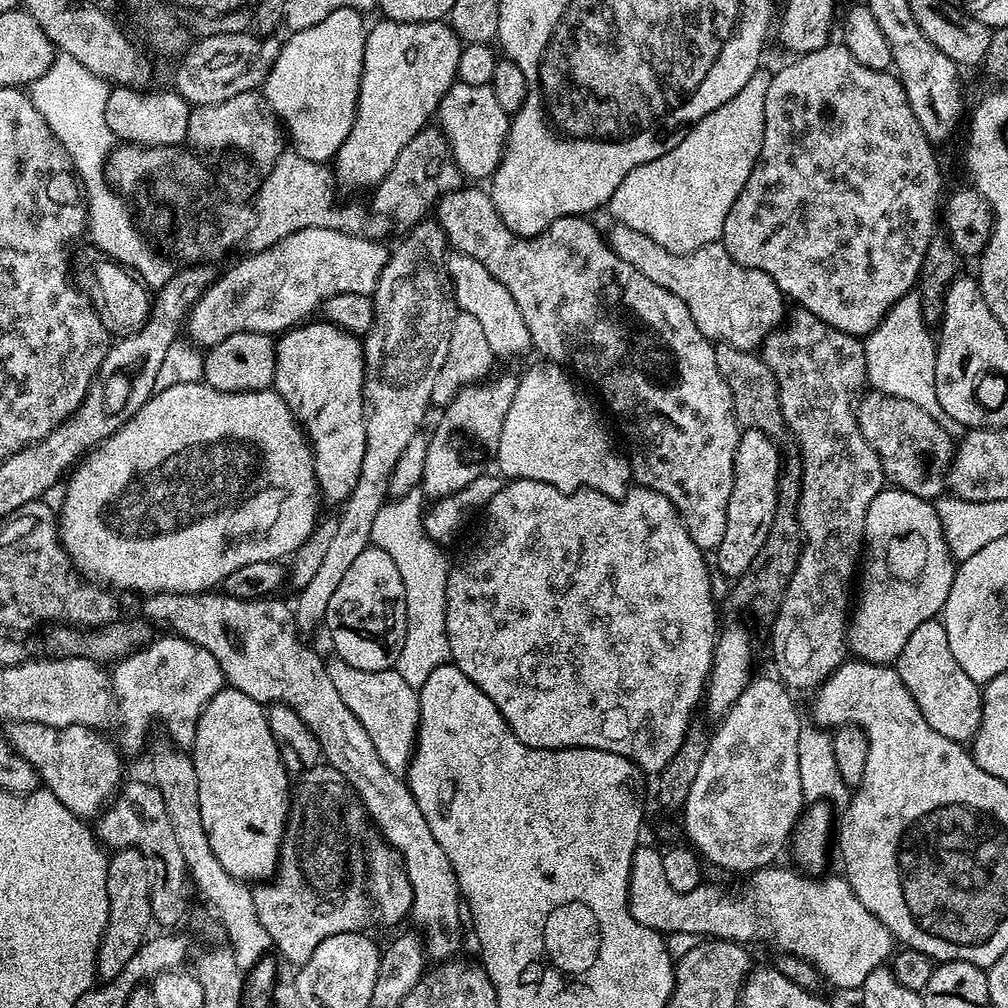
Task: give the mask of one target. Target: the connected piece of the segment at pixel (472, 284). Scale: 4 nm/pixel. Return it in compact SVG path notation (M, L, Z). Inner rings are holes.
M453 251L447 257L446 267L454 289L457 309L478 318L490 350L496 357L501 361L508 360L511 356L520 356L532 348L530 330L526 326L526 318L522 318L522 310L518 310L518 302L510 298L510 290L506 290L506 286L502 286L502 282L498 282L498 278L494 278L494 274L490 274L490 270L482 266L482 262Z

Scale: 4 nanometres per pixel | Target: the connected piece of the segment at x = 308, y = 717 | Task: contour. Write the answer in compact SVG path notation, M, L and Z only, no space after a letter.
M220 590L190 596L158 592L145 599L143 615L210 650L231 687L265 706L284 704L302 718L317 738L325 761L343 776L369 819L378 826L379 835L403 858L412 890L410 916L420 926L427 955L438 962L451 959L459 953L462 897L450 860L435 841L407 783L386 769L370 734L338 696L325 659L300 641L303 639L296 630L291 607L276 599L243 600Z

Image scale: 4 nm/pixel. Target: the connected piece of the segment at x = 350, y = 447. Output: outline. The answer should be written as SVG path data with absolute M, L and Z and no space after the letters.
M308 322L299 330L289 330L283 333L282 338L276 340L276 378L274 381L274 390L286 402L293 416L300 422L304 429L305 436L308 437L309 444L312 445L312 451L316 457L316 484L320 488L320 495L325 501L337 500L343 502L347 500L349 492L354 490L356 485L356 473L362 466L362 454L364 453L364 423L366 421L366 384L364 388L364 364L366 368L366 352L363 347L356 348L357 337L349 332L341 331L335 325L329 322L322 324L312 324Z

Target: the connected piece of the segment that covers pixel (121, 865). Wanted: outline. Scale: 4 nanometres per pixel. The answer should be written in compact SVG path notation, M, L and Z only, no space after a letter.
M121 848L113 851L108 856L106 892L110 898L110 914L96 955L96 974L104 982L118 978L122 974L126 962L130 961L135 952L146 943L146 937L149 935L148 924L150 925L152 920L149 857L137 848Z

